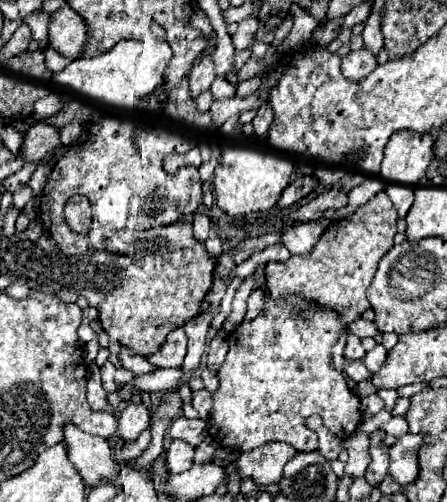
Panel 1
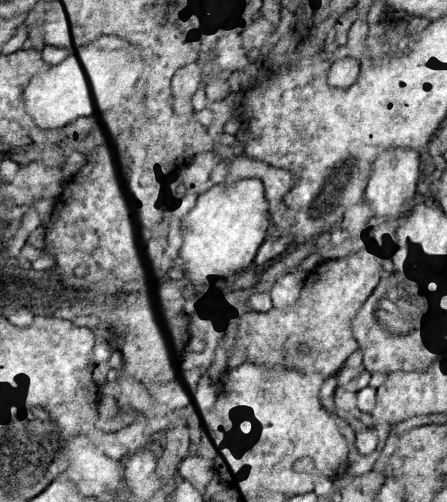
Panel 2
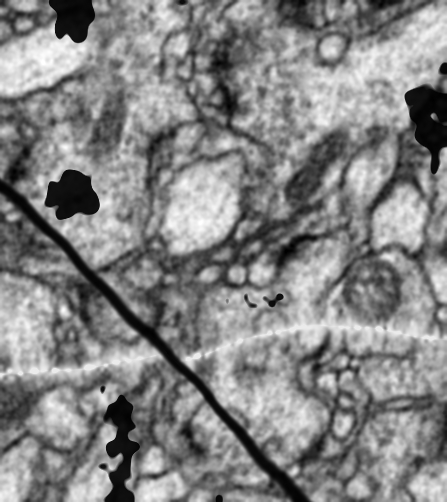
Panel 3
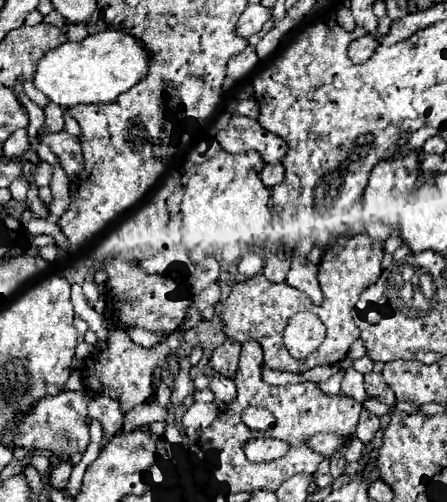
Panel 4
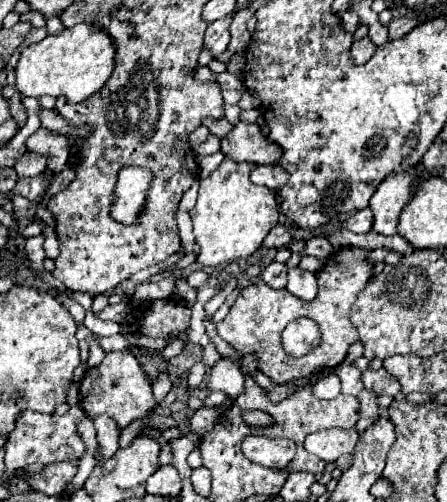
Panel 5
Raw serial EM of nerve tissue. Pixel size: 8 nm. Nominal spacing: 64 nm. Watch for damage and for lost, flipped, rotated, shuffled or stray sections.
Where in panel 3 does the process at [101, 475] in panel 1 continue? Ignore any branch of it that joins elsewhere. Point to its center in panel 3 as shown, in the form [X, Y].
[56, 418]

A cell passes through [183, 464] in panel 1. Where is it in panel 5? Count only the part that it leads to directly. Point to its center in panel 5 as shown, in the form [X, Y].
[166, 484]

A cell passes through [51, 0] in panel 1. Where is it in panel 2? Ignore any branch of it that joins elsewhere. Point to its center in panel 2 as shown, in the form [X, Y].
[40, 7]

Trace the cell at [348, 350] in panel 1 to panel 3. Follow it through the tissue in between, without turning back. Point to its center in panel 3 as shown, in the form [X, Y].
[328, 383]

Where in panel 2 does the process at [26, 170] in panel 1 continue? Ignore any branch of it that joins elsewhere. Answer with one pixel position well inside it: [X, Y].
[9, 214]

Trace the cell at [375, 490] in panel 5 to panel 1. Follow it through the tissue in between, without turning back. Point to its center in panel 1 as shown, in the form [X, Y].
[404, 467]

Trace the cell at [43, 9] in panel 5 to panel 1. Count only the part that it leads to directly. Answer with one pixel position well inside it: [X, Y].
[67, 34]

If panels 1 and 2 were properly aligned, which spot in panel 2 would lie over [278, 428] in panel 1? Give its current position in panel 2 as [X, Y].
[273, 471]

